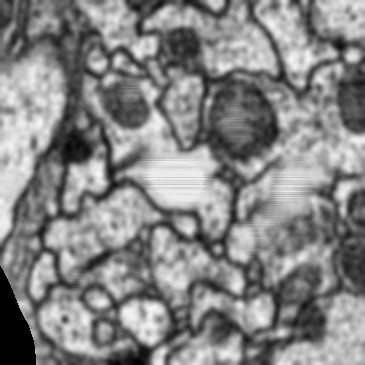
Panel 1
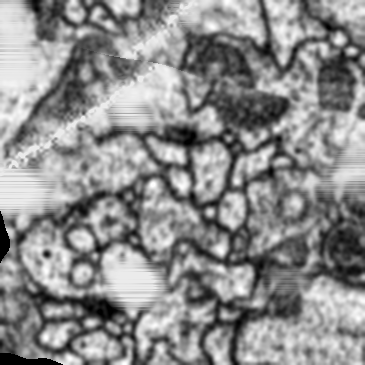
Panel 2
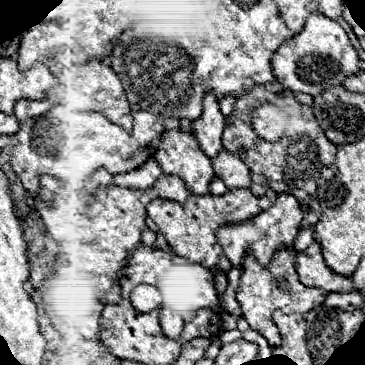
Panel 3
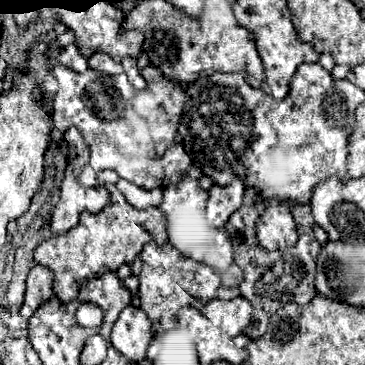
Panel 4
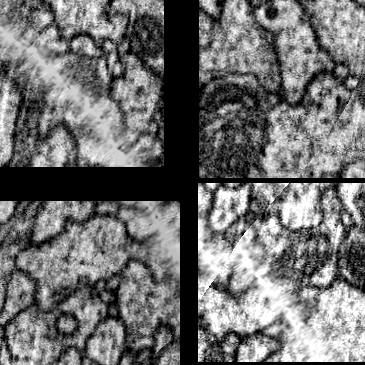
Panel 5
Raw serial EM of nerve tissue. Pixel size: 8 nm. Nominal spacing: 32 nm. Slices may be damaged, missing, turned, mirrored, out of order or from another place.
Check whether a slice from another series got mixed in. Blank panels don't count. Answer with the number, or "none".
none

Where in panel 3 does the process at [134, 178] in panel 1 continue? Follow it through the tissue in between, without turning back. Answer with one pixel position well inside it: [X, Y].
[103, 178]

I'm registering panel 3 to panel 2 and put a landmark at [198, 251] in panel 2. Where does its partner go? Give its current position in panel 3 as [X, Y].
[235, 221]

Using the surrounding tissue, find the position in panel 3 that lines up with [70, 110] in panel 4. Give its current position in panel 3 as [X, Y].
[31, 167]

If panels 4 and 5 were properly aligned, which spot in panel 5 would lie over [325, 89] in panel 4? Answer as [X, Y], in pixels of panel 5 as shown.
[340, 95]

